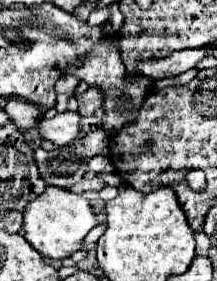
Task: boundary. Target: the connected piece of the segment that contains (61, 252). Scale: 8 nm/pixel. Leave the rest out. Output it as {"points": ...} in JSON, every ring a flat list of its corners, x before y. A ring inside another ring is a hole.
{"points":[[47,186,47,190,31,200,25,206,25,222,23,222,23,236,29,240,33,248,39,250,41,256,49,260,65,260,73,252,83,248,83,240,97,226,95,212,91,210,89,200,81,194,73,194,69,190,61,190,57,186]]}

